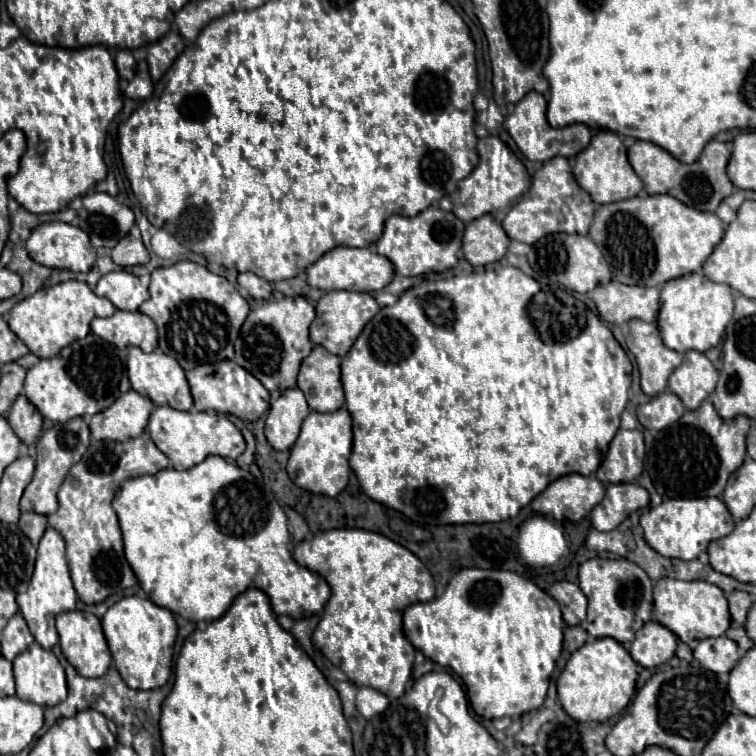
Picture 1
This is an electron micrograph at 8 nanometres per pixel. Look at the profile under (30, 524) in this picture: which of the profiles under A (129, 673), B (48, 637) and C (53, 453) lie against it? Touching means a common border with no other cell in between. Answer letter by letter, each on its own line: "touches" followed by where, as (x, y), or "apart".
A: apart
B: touches (42, 536)
C: touches (35, 512)

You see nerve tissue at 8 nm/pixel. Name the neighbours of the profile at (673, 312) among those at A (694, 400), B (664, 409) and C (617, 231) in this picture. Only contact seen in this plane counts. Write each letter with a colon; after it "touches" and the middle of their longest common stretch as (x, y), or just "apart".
A: touches (695, 350)
B: apart
C: touches (676, 277)

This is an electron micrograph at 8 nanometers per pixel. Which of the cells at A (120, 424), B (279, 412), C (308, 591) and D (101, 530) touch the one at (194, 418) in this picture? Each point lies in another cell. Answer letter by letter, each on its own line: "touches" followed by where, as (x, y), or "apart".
A: touches (148, 420)
B: apart
C: touches (202, 461)
D: touches (159, 449)

